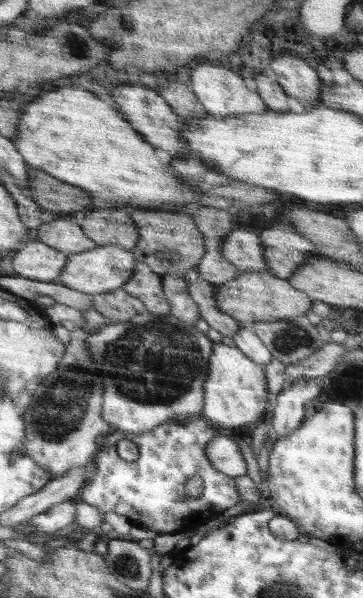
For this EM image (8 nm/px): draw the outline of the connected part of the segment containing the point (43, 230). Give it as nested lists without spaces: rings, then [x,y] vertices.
[[[55,218],[40,225],[37,230],[38,241],[64,252],[67,256],[90,251],[99,246],[84,234],[81,226],[74,224],[71,220]]]

